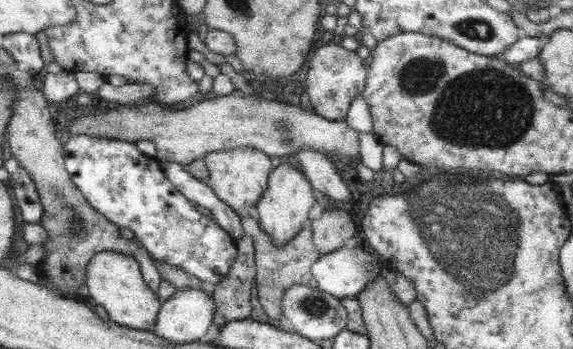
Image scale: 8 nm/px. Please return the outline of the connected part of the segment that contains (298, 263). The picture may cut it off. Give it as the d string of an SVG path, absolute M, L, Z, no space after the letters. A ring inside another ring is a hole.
M249 217L246 222L245 231L247 235L253 237L255 245L254 258L256 259L256 282L257 299L259 299L265 314L269 318L277 319L284 324L283 321L283 294L289 286L306 285L310 288L316 287L316 281L311 273L312 265L320 258L315 244L313 244L313 230L311 225L304 227L299 235L295 236L290 242L283 246L275 246L271 242L271 236L261 228L259 222Z

